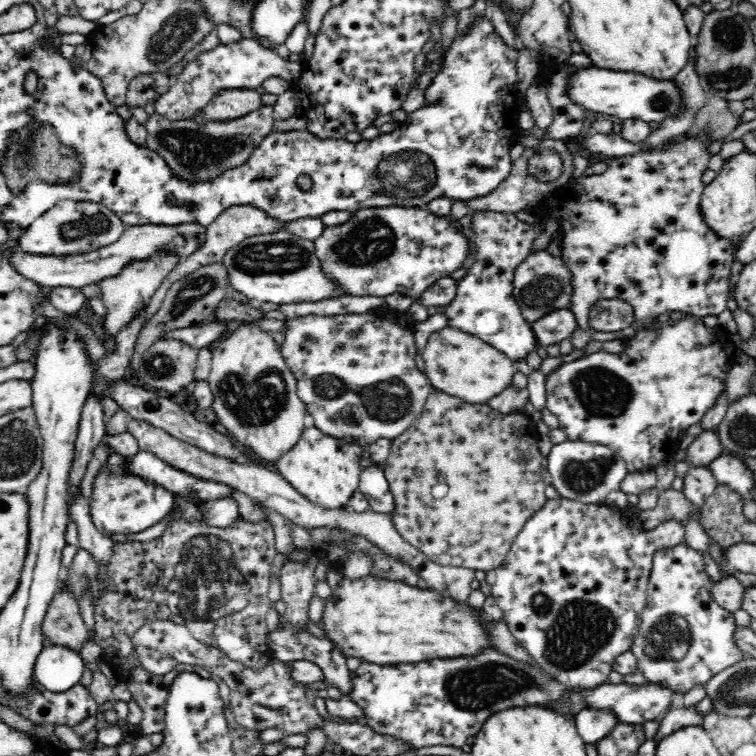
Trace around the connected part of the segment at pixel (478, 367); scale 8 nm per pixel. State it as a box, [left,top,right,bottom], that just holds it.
[421,326,517,405]

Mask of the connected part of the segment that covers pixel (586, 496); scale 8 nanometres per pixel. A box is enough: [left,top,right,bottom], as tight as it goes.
[546,441,628,504]

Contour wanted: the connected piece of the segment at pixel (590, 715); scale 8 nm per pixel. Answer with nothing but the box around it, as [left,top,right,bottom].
[574,706,619,743]

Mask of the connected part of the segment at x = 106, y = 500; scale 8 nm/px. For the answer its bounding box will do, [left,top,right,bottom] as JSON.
[89,445,174,534]

